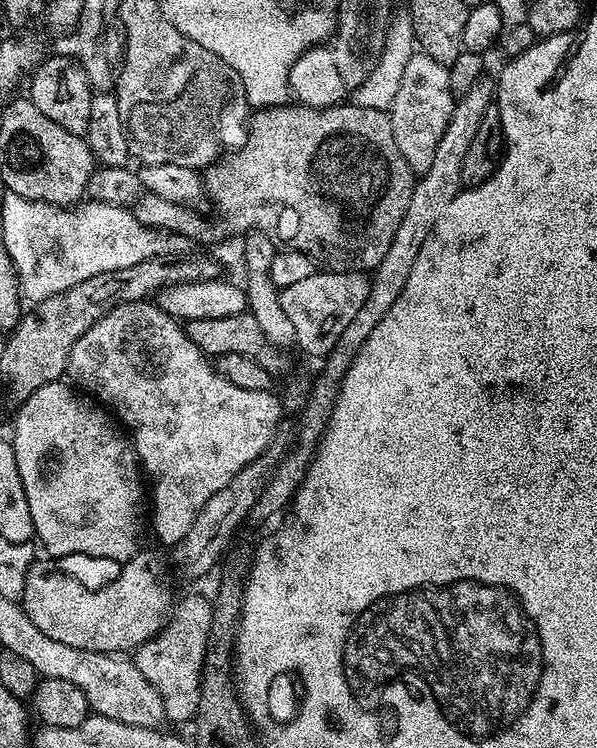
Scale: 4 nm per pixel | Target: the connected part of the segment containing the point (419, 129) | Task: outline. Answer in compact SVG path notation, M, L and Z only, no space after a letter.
M417 51L413 54L410 62L406 62L402 82L398 85L398 94L394 94L390 109L394 142L398 142L398 150L402 150L413 173L430 170L430 162L434 162L434 150L438 150L438 142L442 142L446 122L450 122L450 114L456 102L457 97L450 90L447 67L434 62L434 58L424 52Z

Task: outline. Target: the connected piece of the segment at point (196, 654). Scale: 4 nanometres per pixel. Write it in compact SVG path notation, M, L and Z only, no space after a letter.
M188 596L179 601L162 631L135 649L138 670L146 674L146 682L160 691L164 715L171 720L191 721L200 701L200 676L204 673L204 655L208 649L208 635L212 625L212 600L204 596Z

